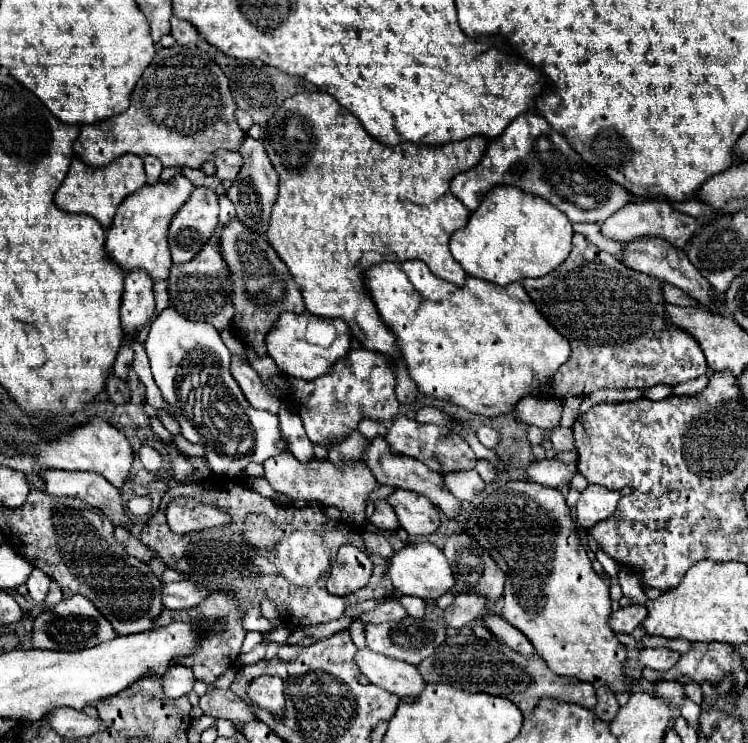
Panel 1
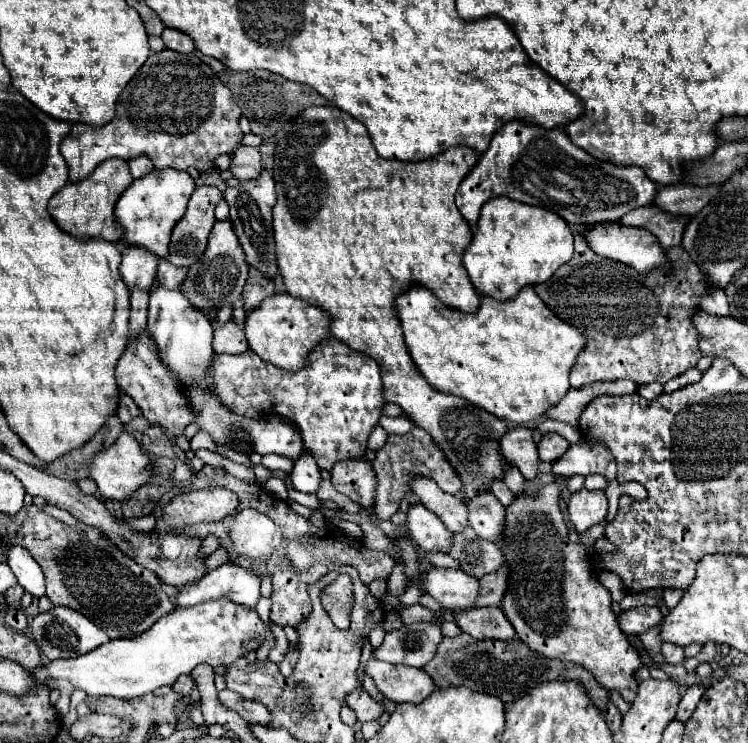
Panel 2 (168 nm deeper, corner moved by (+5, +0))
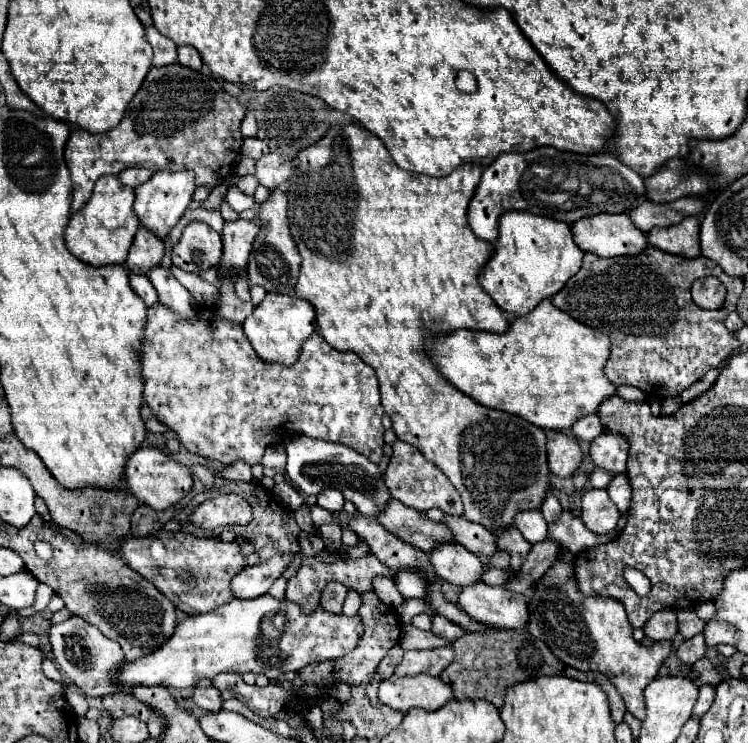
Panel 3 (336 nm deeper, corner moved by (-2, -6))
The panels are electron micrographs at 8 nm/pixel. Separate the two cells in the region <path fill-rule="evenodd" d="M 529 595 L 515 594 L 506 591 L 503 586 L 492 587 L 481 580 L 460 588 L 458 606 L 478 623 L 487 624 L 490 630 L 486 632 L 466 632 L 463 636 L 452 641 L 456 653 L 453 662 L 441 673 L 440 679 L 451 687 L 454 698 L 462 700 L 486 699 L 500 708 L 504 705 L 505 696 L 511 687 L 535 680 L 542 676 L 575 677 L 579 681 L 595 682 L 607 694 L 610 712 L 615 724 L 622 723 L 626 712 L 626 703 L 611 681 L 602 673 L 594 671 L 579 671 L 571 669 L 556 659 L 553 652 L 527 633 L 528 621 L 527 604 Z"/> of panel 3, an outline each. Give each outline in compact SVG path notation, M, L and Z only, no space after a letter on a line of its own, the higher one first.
M481 580L460 588L458 606L478 623L495 629L526 628L529 595L492 587Z
M490 628L486 632L466 632L463 636L452 641L452 648L456 653L453 662L441 673L440 679L451 687L454 698L462 700L486 699L500 708L504 705L505 696L511 687L535 680L542 676L575 677L579 681L595 682L601 686L601 690L607 694L610 712L615 724L622 723L626 712L626 703L611 681L602 673L594 671L579 671L571 669L563 662L556 659L553 652L538 641L526 629L495 629Z

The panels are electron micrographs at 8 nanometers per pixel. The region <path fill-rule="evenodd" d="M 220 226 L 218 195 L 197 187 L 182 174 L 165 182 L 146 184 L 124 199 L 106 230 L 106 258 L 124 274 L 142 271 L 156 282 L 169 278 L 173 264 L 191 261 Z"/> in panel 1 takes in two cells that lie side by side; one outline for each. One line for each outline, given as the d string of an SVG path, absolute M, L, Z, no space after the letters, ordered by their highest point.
M177 174L166 183L146 184L129 195L118 207L111 226L106 230L106 258L117 264L125 275L142 271L155 283L166 281L173 265L168 247L168 227L171 218L185 204L195 187L187 177Z
M195 187L177 213L171 218L168 227L168 247L173 264L191 261L196 253L207 244L207 240L218 230L220 226L218 195L213 189Z

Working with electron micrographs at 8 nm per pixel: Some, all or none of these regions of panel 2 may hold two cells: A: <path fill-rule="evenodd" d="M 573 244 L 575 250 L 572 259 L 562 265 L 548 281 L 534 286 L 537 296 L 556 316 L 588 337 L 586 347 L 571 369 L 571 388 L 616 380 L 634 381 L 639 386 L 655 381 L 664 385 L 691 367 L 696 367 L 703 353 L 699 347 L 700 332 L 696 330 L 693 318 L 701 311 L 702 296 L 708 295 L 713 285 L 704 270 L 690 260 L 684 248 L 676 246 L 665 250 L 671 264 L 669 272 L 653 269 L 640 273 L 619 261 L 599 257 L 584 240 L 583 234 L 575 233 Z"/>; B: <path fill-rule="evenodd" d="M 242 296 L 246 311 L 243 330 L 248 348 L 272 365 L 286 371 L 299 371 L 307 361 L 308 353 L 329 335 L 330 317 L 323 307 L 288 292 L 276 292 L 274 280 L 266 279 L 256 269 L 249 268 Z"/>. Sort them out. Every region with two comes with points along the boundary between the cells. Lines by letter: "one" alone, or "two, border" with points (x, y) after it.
A: one
B: two, border (276, 293), (266, 296), (246, 312)

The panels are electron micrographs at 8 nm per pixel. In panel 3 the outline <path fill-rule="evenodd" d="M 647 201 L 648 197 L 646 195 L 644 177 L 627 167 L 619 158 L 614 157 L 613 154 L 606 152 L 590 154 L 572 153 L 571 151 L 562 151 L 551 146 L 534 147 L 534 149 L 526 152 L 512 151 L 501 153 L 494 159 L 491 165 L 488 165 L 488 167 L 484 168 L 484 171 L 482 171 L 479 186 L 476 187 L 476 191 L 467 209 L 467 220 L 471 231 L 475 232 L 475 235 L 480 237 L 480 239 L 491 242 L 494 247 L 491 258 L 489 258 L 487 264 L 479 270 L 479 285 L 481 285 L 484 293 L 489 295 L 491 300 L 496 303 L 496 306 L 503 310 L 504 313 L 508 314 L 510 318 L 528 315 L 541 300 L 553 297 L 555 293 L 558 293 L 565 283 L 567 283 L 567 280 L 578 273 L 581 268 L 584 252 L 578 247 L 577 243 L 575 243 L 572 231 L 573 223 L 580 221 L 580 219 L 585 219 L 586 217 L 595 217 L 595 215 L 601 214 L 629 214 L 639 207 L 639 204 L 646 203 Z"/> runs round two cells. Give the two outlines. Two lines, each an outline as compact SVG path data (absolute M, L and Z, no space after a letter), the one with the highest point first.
M541 146L526 152L501 153L484 168L468 205L467 220L477 237L494 244L498 237L498 219L504 211L528 211L573 224L595 215L629 214L647 201L644 177L613 154L572 153Z
M520 210L502 212L493 247L491 258L479 270L478 282L510 318L528 315L541 300L558 293L578 273L584 256L575 243L572 224Z

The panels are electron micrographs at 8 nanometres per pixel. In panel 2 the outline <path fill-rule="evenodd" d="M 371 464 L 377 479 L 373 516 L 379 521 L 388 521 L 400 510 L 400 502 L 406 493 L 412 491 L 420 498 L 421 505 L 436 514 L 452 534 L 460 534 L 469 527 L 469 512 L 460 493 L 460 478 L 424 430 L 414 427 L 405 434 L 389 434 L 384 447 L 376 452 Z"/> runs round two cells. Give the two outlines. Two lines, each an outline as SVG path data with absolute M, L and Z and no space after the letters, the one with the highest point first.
M418 427L405 434L389 434L384 447L376 452L371 464L377 479L373 516L379 521L388 521L400 510L400 502L406 497L406 493L410 493L411 481L415 477L433 479L442 491L452 495L461 492L461 482L456 471L448 464L448 460L445 460L443 452L437 448L429 434Z
M415 477L411 481L411 491L420 498L421 505L436 514L452 534L460 534L469 527L469 512L461 493L446 493L427 477Z

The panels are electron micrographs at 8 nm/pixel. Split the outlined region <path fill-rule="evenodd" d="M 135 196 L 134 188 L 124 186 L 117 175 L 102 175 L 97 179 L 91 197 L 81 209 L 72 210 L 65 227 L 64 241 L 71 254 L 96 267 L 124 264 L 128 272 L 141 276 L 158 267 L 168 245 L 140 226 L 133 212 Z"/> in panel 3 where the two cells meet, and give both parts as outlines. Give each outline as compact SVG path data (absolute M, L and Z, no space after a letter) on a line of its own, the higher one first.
M102 175L97 179L92 195L77 211L72 210L64 231L67 249L77 259L91 266L124 264L140 222L133 212L134 188L124 186L117 175Z
M139 226L124 266L130 273L148 275L149 271L161 264L167 246L164 240Z

